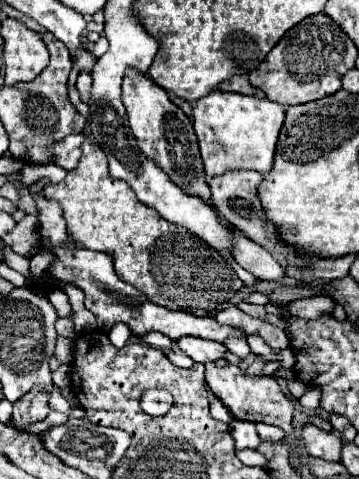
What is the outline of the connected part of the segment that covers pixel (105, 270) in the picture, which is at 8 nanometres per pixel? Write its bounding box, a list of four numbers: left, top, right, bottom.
[34,192,244,342]

